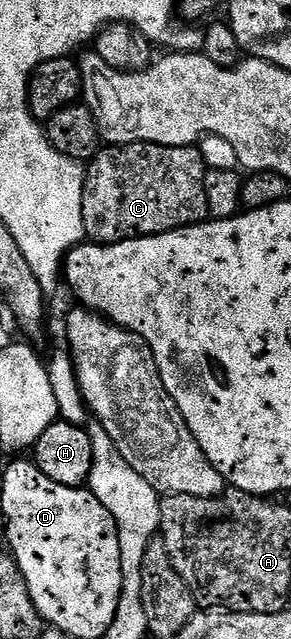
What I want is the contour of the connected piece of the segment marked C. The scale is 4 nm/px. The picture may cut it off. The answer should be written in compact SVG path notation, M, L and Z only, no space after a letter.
M132 143L99 148L98 154L85 170L82 182L82 214L86 237L100 245L115 245L137 237L155 237L161 233L186 229L190 225L203 224L210 217L207 172L202 150L194 145Z

